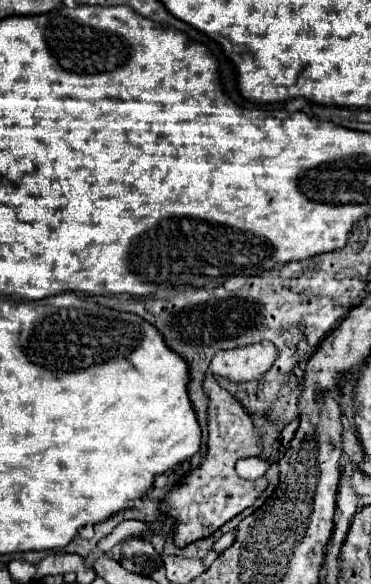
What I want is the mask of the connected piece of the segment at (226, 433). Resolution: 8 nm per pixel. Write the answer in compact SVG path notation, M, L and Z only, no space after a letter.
M207 375L205 379L205 391L211 397L209 403L209 441L207 441L207 455L201 461L197 469L185 475L181 485L175 485L169 495L165 497L163 511L175 519L175 543L179 547L209 537L215 533L223 523L239 515L243 509L253 505L253 501L261 495L261 491L267 487L267 479L255 479L247 481L241 479L235 473L237 459L243 457L255 457L261 453L259 437L253 429L253 421L249 413L243 409L243 405L231 397L225 389L221 389L213 375Z

